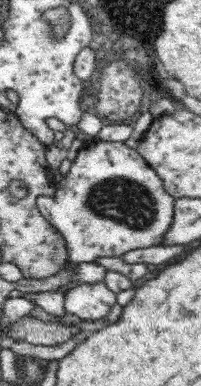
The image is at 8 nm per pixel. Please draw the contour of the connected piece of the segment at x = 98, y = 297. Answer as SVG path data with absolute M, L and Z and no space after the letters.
M105 282L78 284L64 295L65 313L78 315L82 320L98 321L116 305L116 293Z

